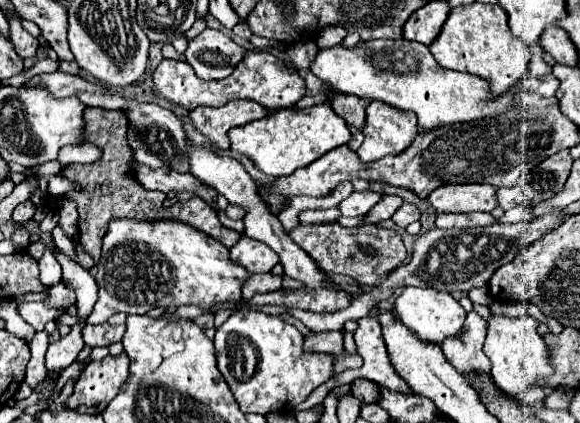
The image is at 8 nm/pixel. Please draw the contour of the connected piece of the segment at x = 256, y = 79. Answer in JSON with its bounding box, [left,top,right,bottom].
[154,51,306,111]

